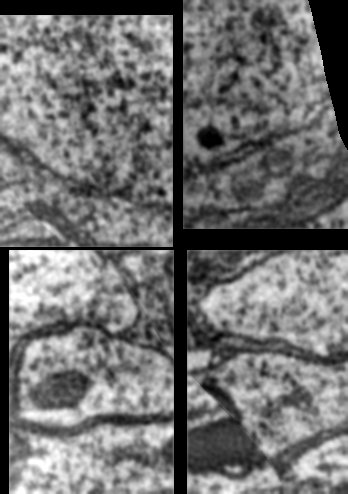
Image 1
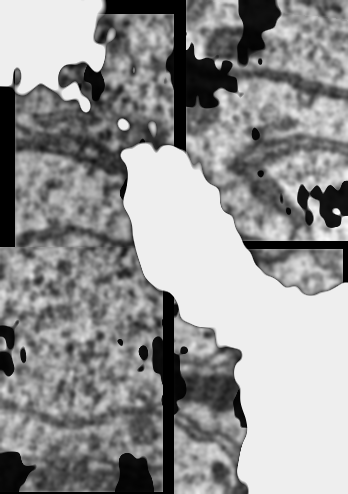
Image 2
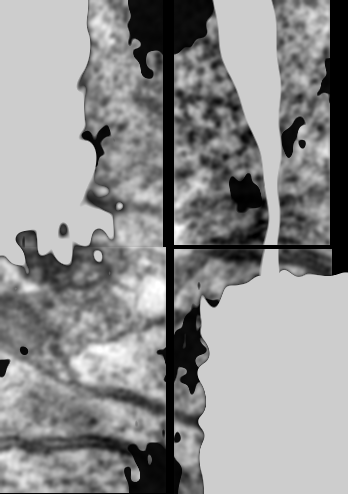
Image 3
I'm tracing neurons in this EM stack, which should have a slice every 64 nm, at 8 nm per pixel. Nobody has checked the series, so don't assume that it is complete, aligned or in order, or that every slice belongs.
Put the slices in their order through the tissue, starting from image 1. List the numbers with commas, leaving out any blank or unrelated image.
1, 2, 3

